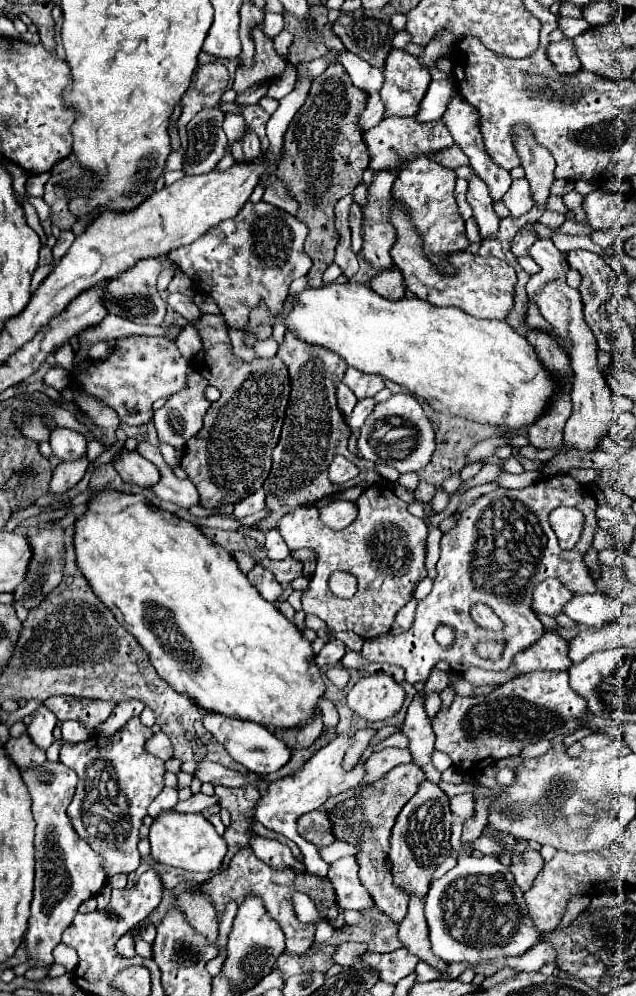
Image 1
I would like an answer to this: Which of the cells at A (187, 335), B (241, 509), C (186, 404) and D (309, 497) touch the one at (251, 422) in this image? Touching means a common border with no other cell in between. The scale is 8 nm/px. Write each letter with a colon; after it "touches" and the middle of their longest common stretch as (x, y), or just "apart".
A: touches (200, 340)
B: touches (248, 495)
C: touches (201, 426)
D: touches (283, 418)

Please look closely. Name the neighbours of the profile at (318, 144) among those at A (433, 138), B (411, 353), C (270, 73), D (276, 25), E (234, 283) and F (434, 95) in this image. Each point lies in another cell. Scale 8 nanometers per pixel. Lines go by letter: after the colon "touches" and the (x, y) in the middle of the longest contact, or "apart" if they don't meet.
A: touches (367, 149)
B: touches (315, 286)
C: apart
D: apart
E: touches (304, 242)
F: apart

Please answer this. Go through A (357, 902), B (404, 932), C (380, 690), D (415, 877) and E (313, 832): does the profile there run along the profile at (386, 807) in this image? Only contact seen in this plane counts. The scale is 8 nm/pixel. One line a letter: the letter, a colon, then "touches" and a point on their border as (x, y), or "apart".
A: touches (360, 880)
B: touches (406, 908)
C: apart
D: touches (390, 842)
E: touches (331, 825)

